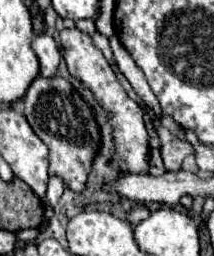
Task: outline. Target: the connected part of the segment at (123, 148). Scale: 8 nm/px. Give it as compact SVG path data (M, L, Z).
M77 28L61 32L61 48L63 48L63 58L67 62L69 74L79 78L85 86L89 86L93 90L95 98L101 102L103 108L107 108L107 112L111 116L111 124L115 128L113 138L115 138L115 144L117 144L117 156L115 156L113 166L117 166L117 168L121 168L123 172L129 172L129 174L145 174L145 172L149 172L149 164L147 164L149 134L145 130L143 110L139 108L137 102L133 102L127 96L127 92L119 84L113 70L109 68L109 64L107 64L105 56L101 54L101 50L95 48L91 36L79 32Z

